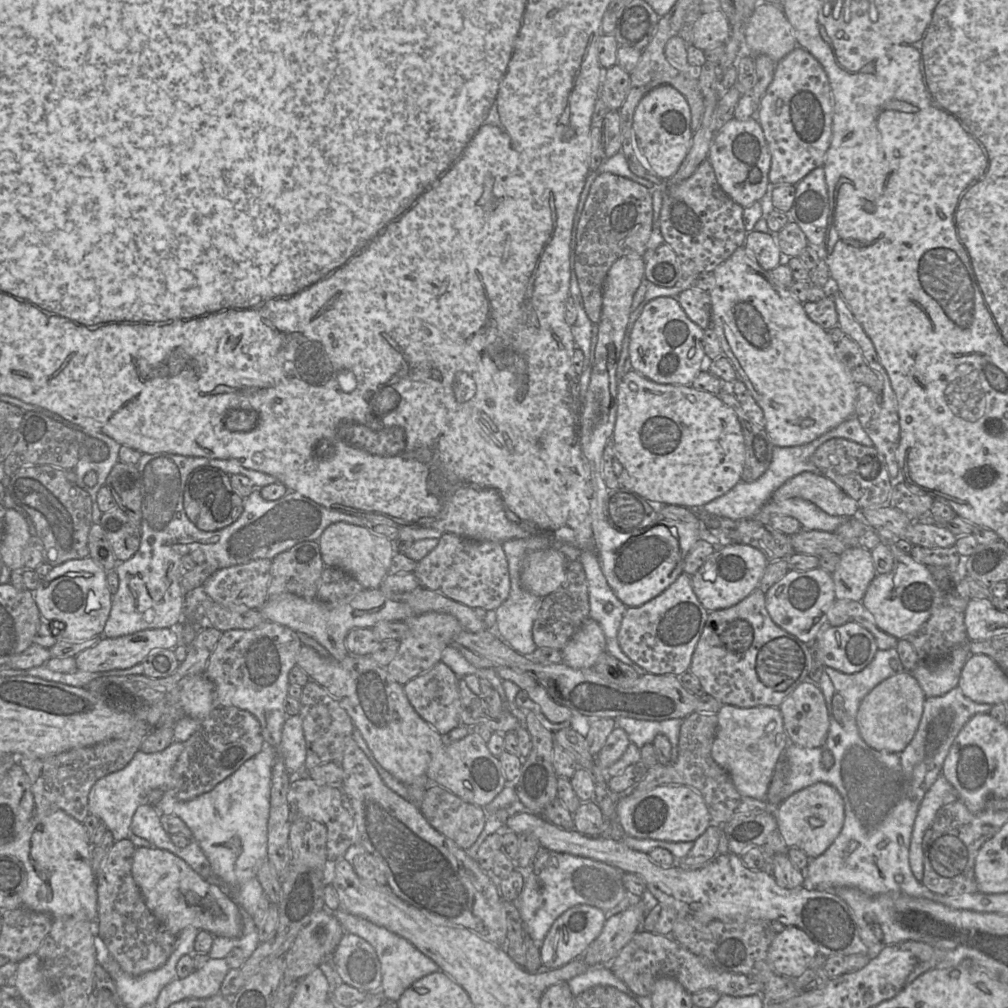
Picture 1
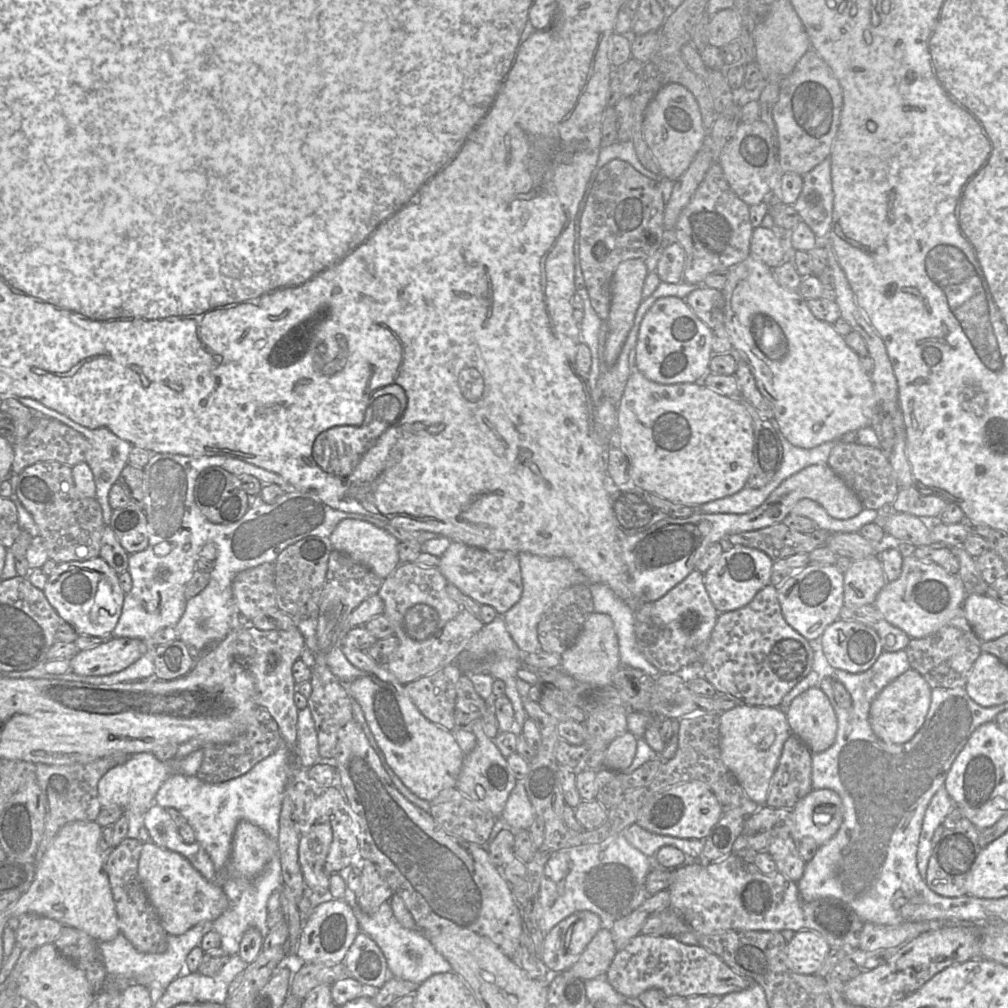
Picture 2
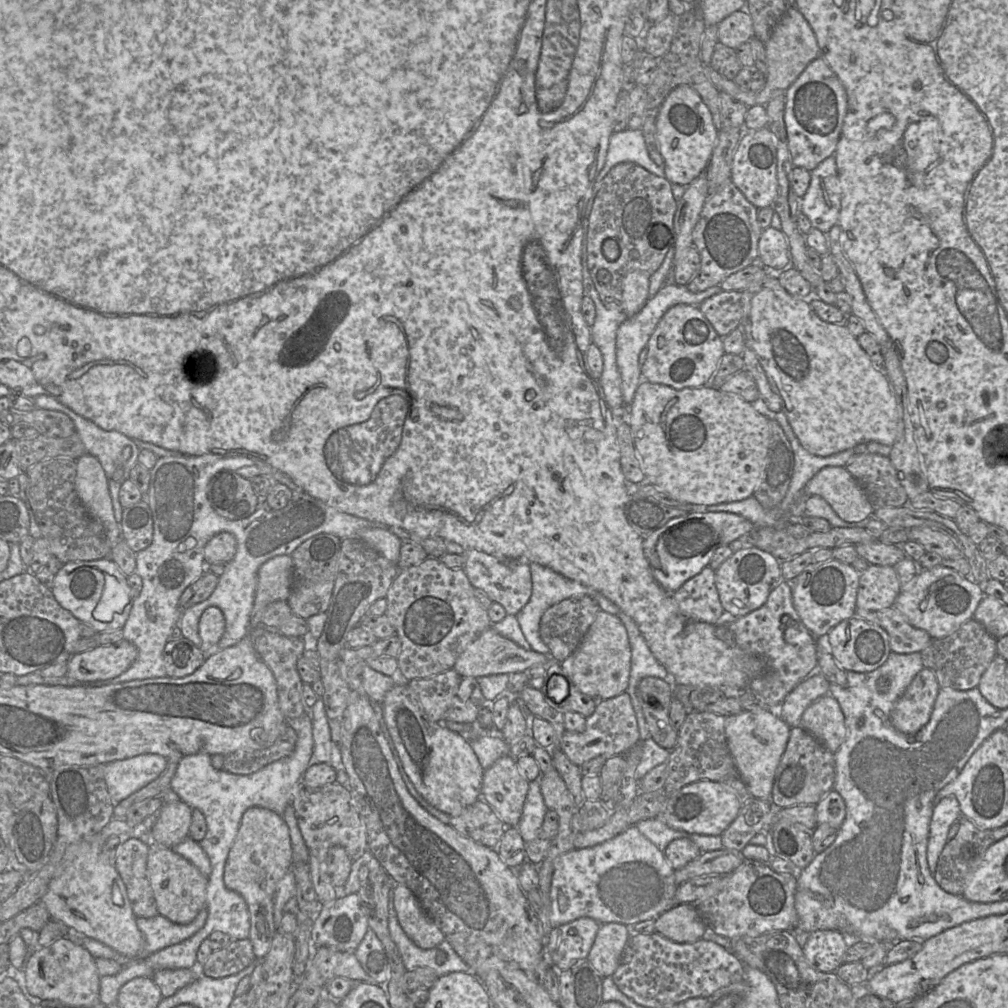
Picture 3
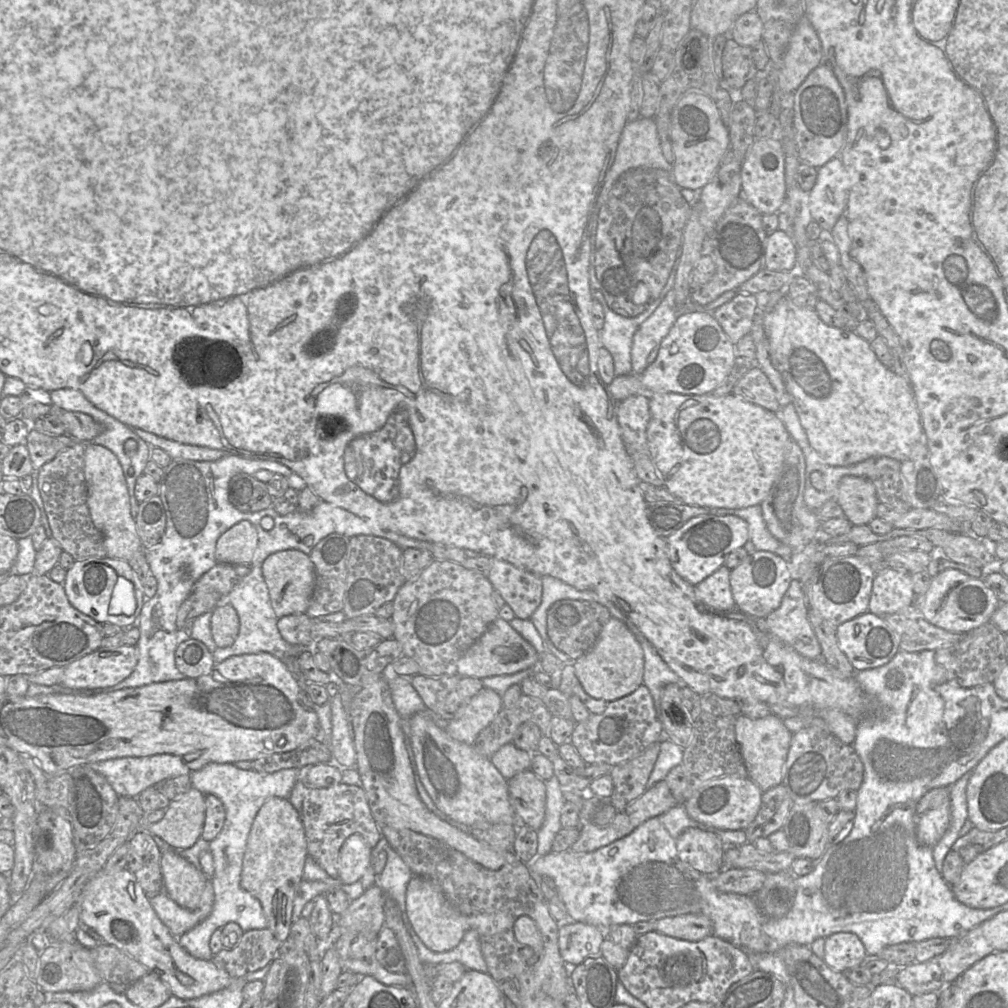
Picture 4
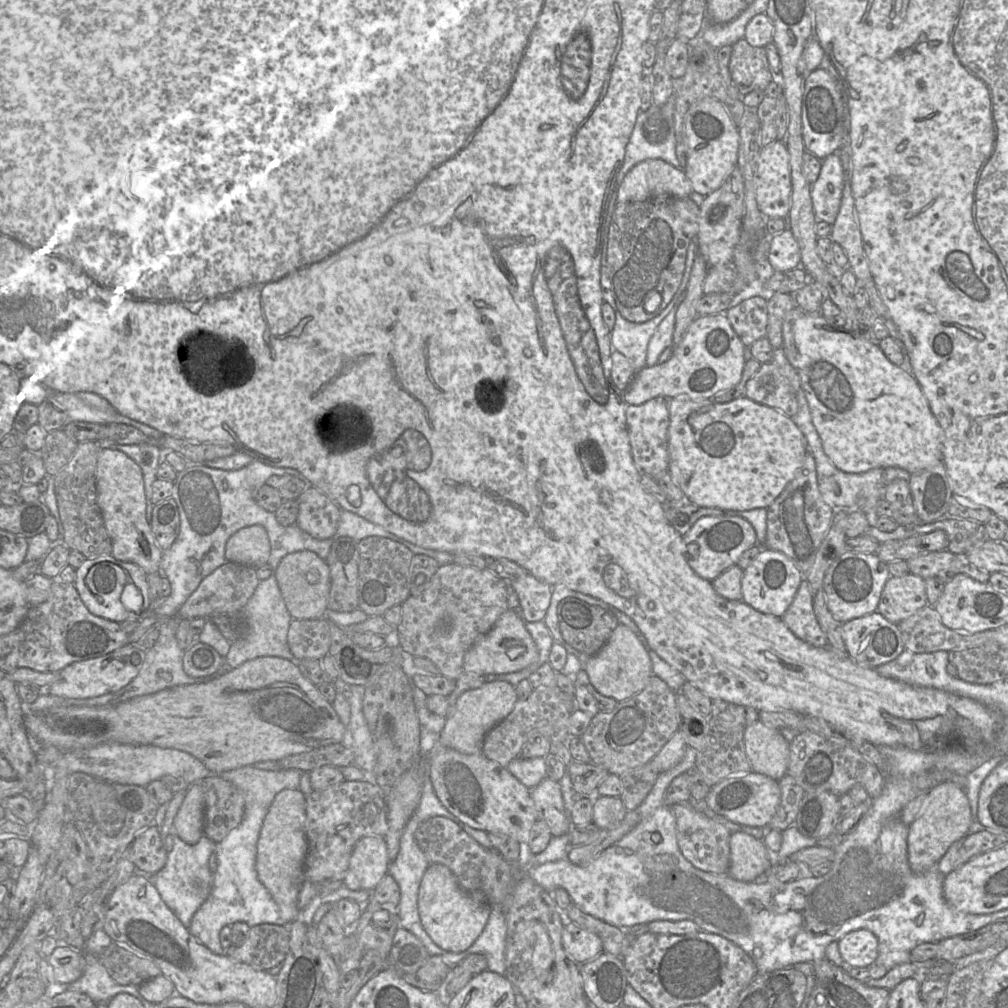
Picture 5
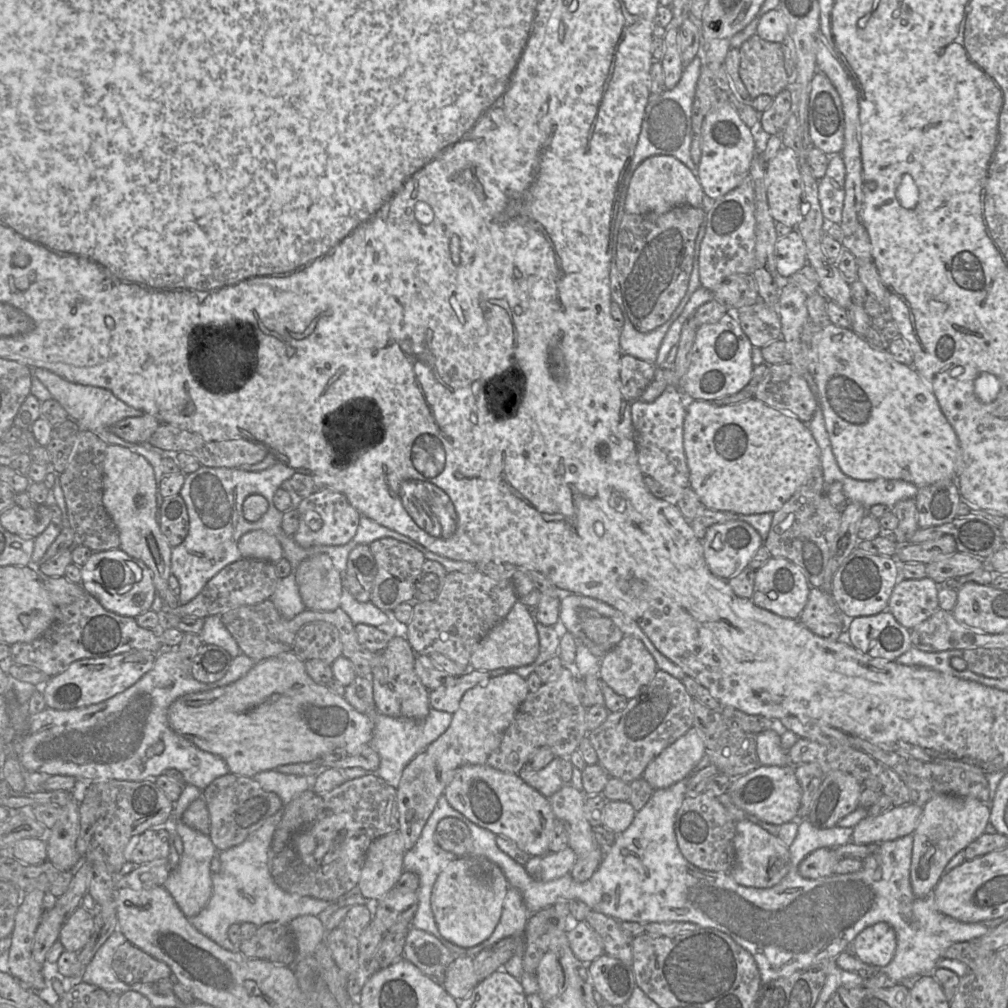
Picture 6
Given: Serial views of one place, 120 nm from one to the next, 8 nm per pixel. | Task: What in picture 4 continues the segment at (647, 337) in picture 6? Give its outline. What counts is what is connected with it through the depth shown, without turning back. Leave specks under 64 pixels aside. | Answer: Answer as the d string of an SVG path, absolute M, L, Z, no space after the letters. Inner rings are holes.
M680 258L672 268L668 281L663 288L659 298L651 302L648 307L636 317L624 317L609 308L606 299L596 282L596 275L591 264L590 266L590 289L594 300L597 300L603 307L604 326L600 330L600 340L612 355L614 371L616 376L632 373L631 348L633 336L639 326L654 312L666 294L673 289L677 268Z

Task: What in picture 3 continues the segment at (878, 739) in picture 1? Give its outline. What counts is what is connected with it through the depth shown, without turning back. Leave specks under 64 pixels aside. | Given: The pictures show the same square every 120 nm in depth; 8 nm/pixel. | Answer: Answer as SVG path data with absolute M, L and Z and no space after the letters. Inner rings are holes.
M923 668L893 706L890 721L894 728L904 734L921 730L930 720L939 691L934 672Z

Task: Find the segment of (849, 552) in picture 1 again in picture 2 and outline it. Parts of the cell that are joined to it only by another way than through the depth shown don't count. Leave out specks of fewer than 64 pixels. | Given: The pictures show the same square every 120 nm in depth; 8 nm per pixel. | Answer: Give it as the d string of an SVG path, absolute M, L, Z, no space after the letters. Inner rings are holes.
M877 556L853 561L843 575L843 600L847 606L873 605L877 595L887 583Z

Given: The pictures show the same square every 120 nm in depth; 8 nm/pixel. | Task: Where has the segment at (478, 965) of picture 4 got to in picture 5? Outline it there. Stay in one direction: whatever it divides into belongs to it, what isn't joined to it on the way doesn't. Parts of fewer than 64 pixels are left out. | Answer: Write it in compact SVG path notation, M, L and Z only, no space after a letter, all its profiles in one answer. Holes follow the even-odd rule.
M492 906L484 930L468 949L462 952L449 952L437 946L441 951L441 954L438 956L441 956L450 966L455 966L468 955L484 954L487 959L487 970L505 976L506 936L507 923L502 906Z

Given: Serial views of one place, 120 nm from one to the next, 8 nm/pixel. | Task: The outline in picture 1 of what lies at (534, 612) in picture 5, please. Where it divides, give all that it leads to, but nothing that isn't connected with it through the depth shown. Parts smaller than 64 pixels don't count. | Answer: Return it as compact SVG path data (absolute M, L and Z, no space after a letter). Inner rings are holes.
M445 532L437 546L417 562L413 573L420 587L437 591L471 608L496 610L508 597L510 576L502 543L477 541Z

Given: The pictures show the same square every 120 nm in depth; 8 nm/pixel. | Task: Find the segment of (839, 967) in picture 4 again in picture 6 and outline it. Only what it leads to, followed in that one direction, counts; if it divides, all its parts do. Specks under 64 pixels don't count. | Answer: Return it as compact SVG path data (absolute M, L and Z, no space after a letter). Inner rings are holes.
M879 922L861 931L849 949L866 964L886 966L892 961L896 947L894 929L886 922Z

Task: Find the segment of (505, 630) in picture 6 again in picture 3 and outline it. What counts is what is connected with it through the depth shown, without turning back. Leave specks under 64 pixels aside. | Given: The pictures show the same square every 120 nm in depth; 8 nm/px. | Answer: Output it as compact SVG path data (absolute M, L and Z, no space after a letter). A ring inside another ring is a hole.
M492 626L482 632L457 658L454 669L462 677L481 677L494 674L526 672L535 665L549 666L555 661L551 656L525 650L515 642L501 636Z

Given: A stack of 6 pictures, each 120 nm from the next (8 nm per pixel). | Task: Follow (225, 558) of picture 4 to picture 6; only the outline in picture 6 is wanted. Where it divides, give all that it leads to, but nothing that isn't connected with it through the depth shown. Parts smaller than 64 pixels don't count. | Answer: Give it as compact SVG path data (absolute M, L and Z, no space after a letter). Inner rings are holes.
M252 530L242 535L238 540L238 550L242 558L272 563L283 557L283 549L278 539L264 530Z

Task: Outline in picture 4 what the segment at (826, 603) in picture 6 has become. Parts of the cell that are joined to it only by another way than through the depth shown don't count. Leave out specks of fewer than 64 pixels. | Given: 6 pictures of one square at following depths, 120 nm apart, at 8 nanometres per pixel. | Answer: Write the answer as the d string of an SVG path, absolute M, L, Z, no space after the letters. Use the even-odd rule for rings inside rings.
M792 580L780 606L763 619L765 629L774 637L810 660L821 660L822 650L808 619L805 594L799 580Z

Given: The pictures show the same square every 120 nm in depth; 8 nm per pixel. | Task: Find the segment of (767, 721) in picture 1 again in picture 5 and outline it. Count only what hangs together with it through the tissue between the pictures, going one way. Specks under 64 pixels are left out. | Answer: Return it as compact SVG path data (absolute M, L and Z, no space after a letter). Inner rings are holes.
M755 721L745 727L745 751L752 771L779 781L788 771L790 743L779 729Z

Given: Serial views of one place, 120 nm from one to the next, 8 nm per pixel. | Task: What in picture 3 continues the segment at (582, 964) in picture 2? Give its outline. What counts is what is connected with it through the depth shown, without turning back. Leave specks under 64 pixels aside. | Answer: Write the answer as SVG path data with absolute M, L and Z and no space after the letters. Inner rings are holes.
M619 922L601 924L587 960L602 977L612 977L632 935L631 928Z

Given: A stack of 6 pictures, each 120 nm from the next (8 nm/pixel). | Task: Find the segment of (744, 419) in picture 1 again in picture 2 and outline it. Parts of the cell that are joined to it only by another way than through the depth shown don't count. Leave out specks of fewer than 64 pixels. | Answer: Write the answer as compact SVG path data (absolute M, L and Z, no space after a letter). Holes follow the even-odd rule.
M732 396L747 411L751 418L753 428L753 467L746 481L746 487L759 489L768 484L779 470L783 460L783 445L780 435L768 419L760 416L758 411L742 396Z

